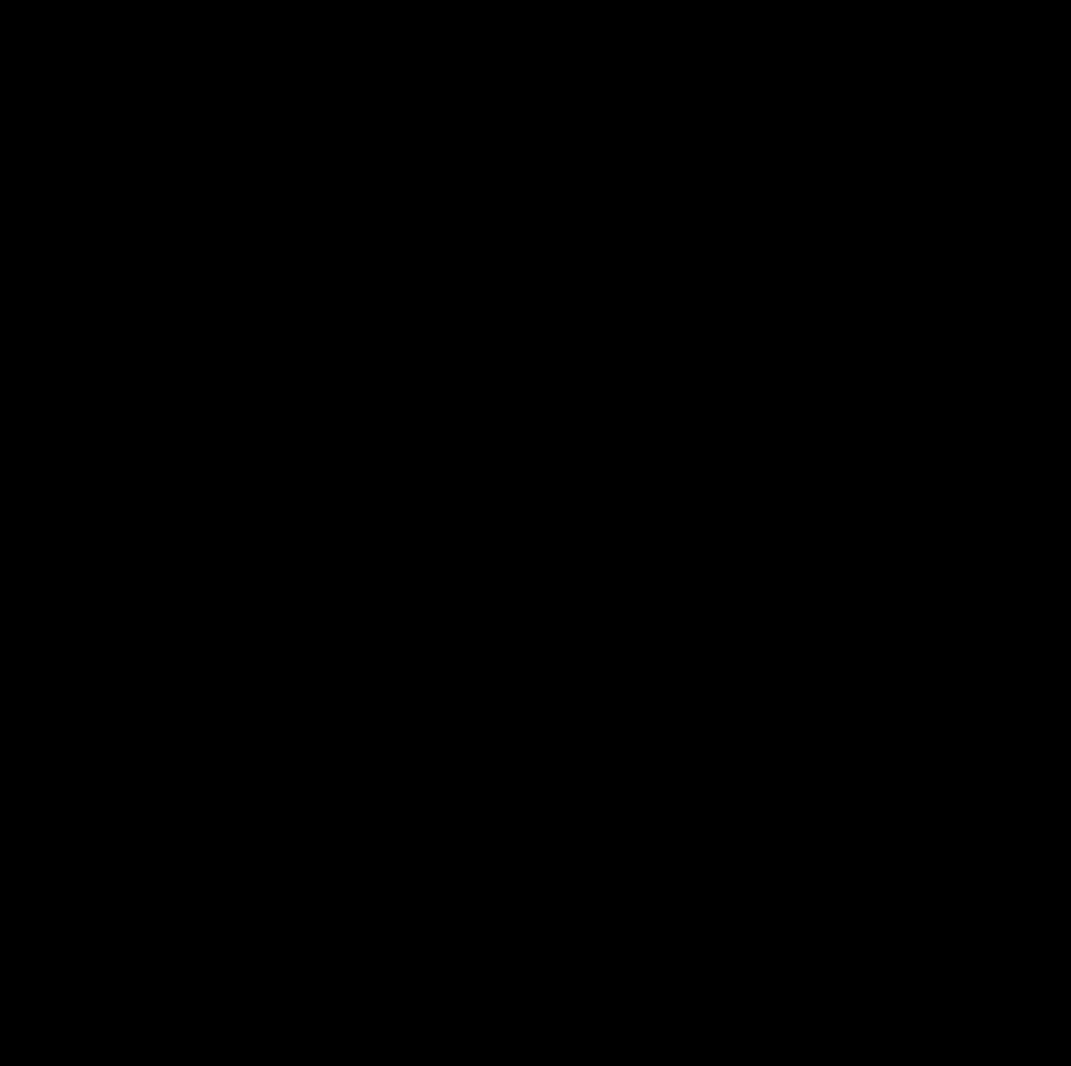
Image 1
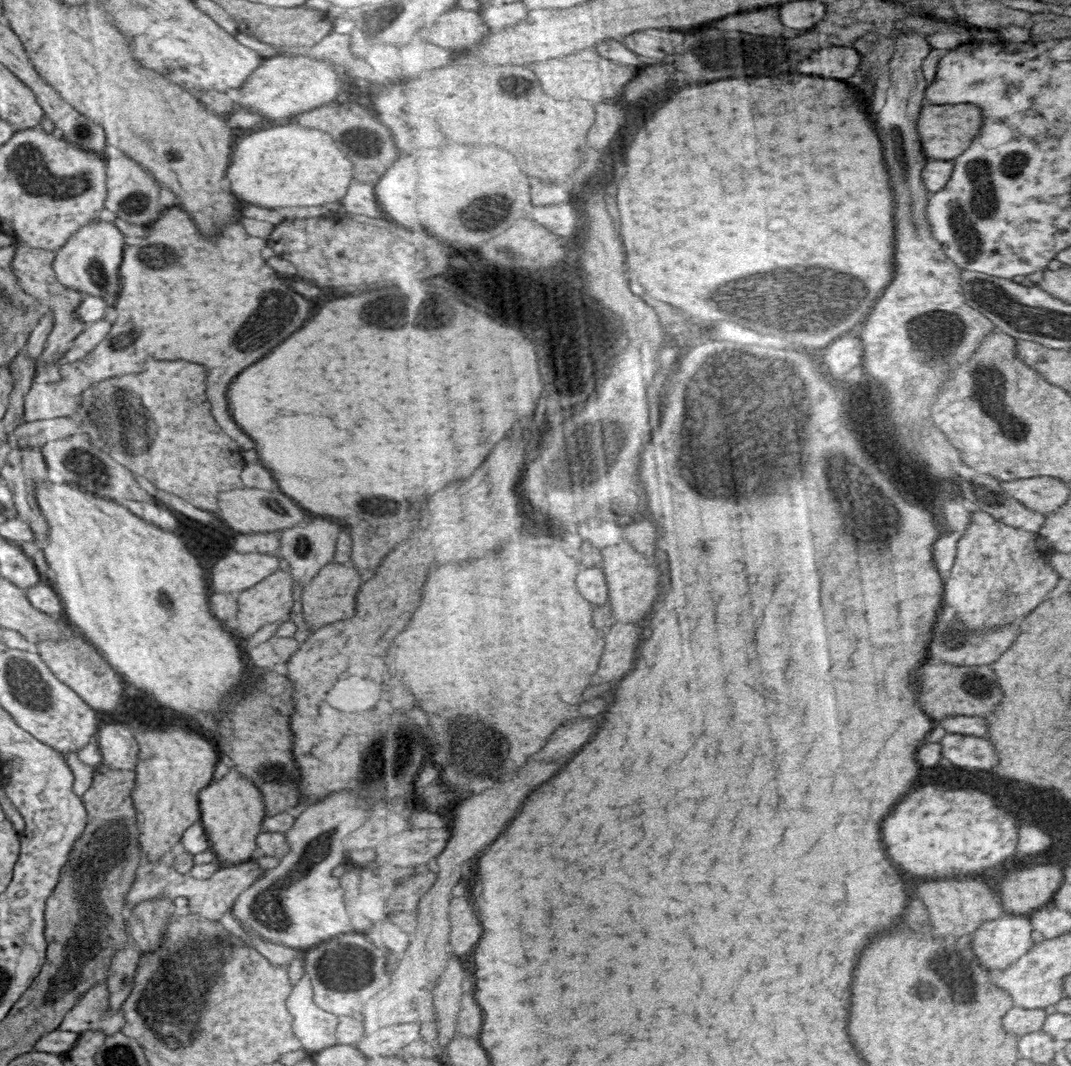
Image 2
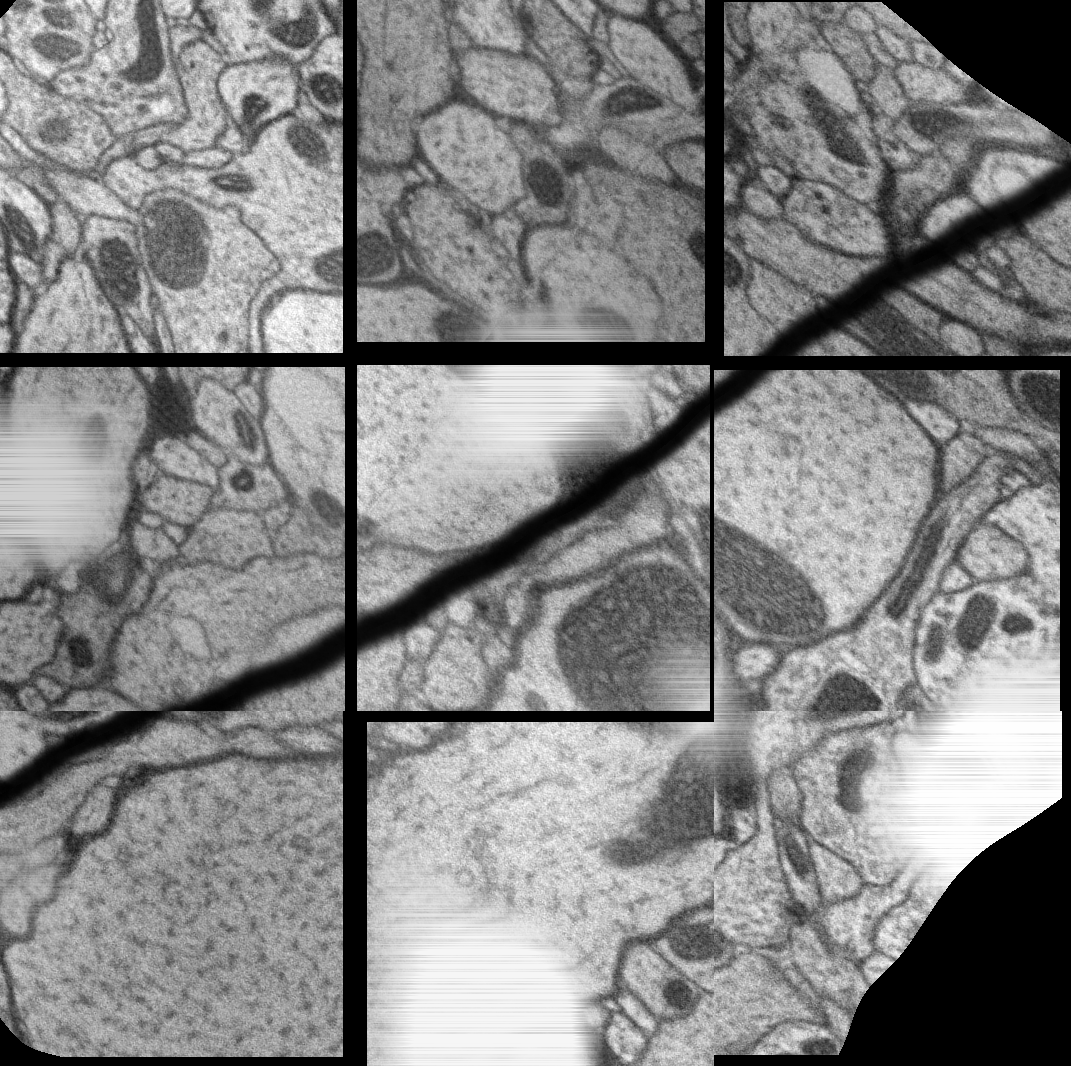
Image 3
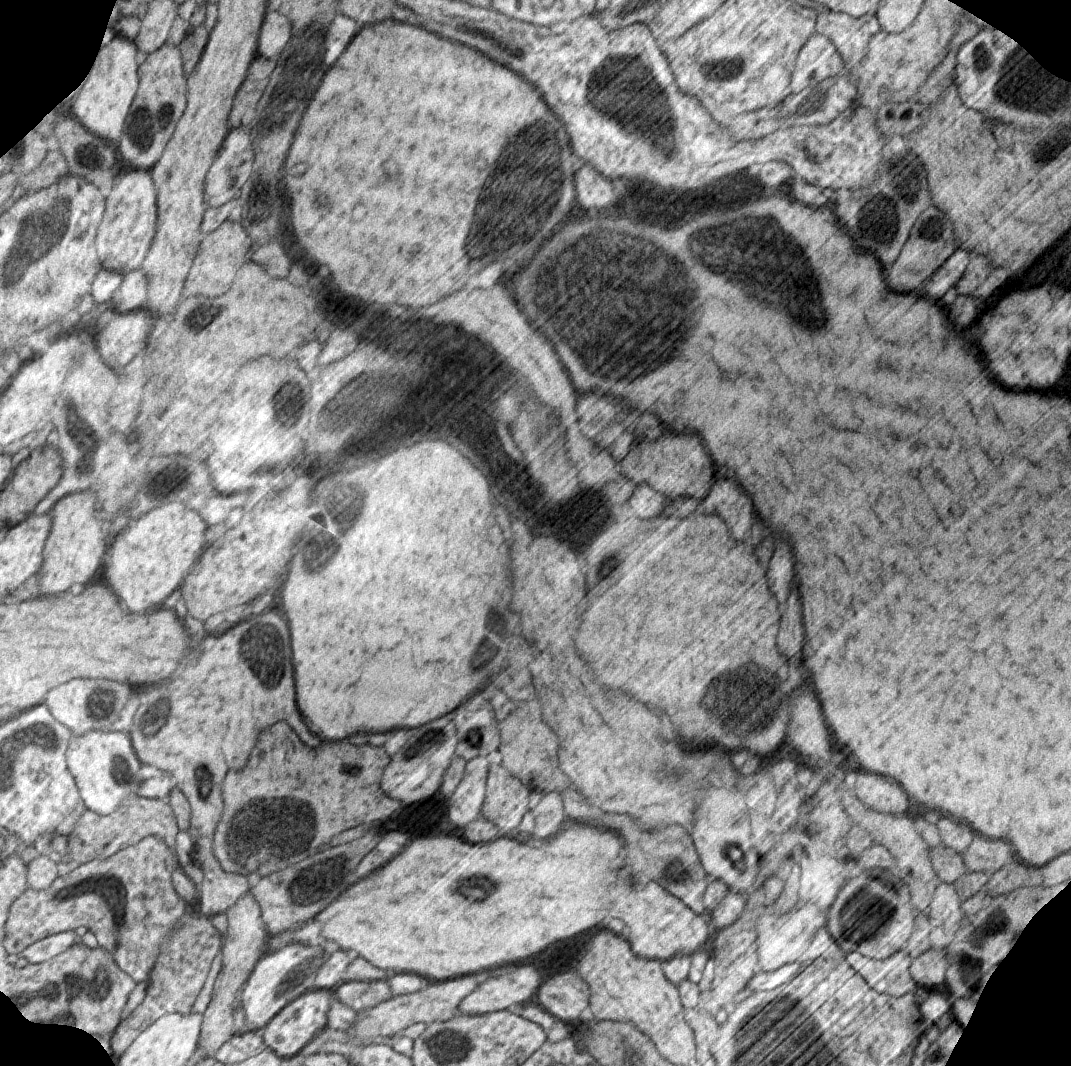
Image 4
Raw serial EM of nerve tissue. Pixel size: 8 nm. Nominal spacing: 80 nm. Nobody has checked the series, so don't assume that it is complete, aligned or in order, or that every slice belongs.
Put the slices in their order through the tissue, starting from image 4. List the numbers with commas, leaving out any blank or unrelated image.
4, 3, 2

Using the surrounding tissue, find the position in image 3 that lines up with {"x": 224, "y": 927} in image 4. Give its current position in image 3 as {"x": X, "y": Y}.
{"x": 90, "y": 178}

